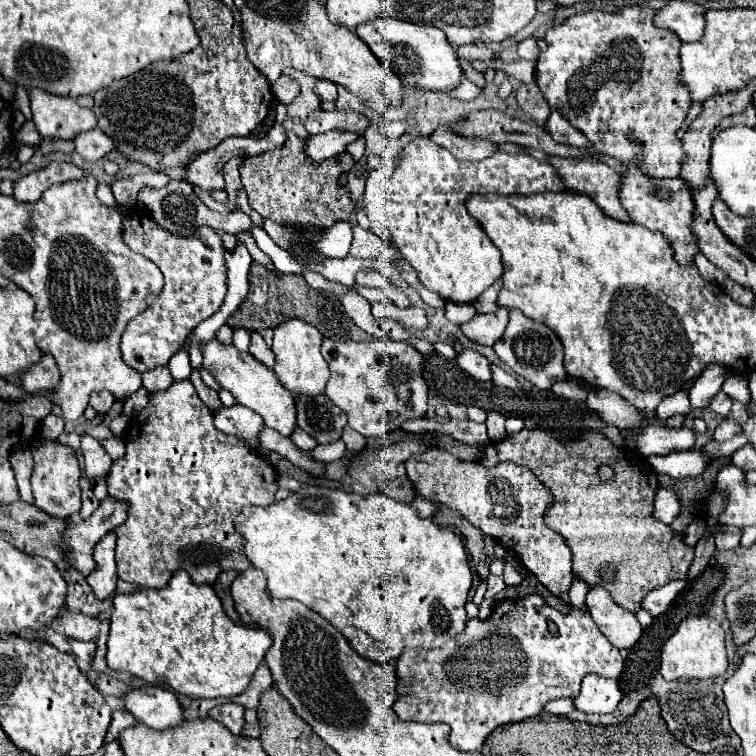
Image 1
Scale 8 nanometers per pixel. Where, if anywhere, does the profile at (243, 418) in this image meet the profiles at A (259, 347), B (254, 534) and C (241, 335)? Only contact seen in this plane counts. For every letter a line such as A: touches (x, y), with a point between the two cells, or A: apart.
A: apart
B: apart
C: apart

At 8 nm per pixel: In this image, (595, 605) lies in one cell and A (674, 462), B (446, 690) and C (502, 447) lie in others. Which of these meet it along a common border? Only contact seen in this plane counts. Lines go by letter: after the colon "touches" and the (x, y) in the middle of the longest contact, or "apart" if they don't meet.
A: apart
B: touches (600, 630)
C: touches (612, 598)

